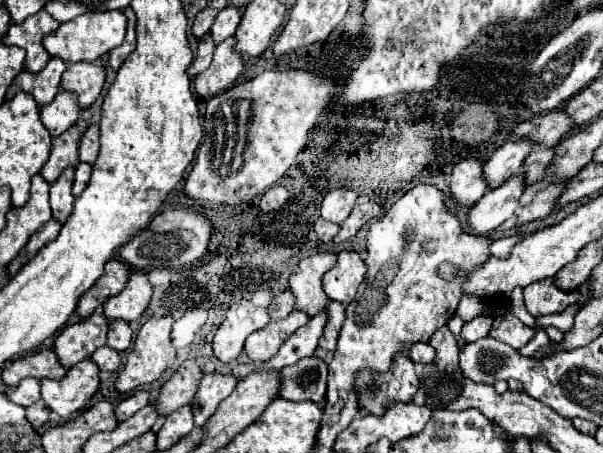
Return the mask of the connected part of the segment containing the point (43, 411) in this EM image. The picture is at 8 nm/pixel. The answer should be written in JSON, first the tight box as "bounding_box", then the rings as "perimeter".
{"bounding_box":[25,400,49,430],"perimeter":[[[39,400],[39,402],[35,402],[35,404],[31,404],[29,408],[27,408],[27,412],[25,412],[25,416],[27,416],[27,420],[31,422],[31,426],[37,430],[37,428],[41,428],[47,420],[49,420],[49,408],[45,408],[45,404],[43,404],[43,400]]]}

